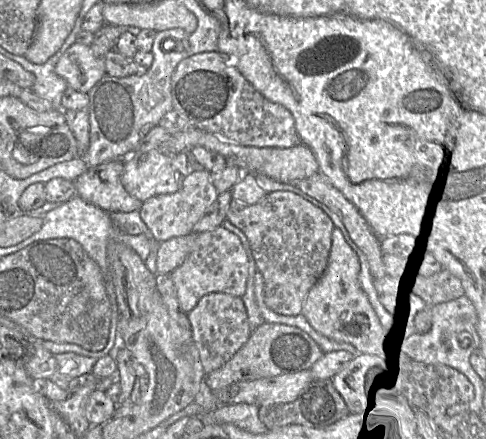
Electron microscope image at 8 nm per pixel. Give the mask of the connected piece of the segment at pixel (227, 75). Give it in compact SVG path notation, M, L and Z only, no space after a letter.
M218 51L202 52L180 61L171 77L172 106L196 129L241 146L290 148L301 142L292 114L266 99Z

